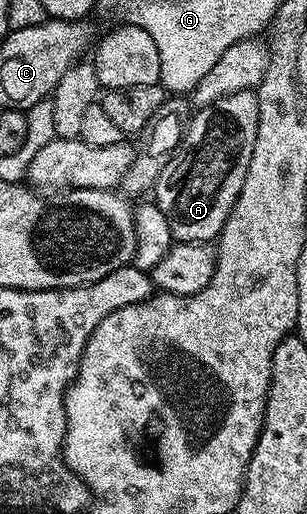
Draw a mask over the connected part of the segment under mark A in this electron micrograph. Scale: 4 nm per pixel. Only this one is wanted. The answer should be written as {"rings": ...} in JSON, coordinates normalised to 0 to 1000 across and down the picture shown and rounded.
{"rings":[[[824,177],[720,187],[616,228],[580,288],[521,331],[495,368],[498,395],[547,428],[570,469],[599,475],[707,469],[782,377],[795,339],[808,339],[837,251],[840,189]]]}

